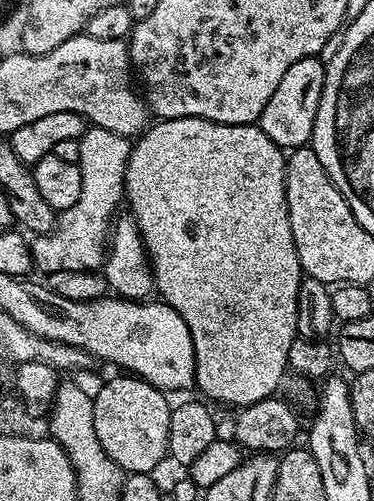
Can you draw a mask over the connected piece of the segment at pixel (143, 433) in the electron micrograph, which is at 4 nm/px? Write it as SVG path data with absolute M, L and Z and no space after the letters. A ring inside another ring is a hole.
M118 374L118 379L109 379L102 385L99 395L93 399L93 412L95 413L95 437L99 439L99 445L115 461L121 470L126 473L153 473L156 467L164 459L167 459L169 450L169 417L171 414L171 403L168 403L166 392L141 378L132 374Z

